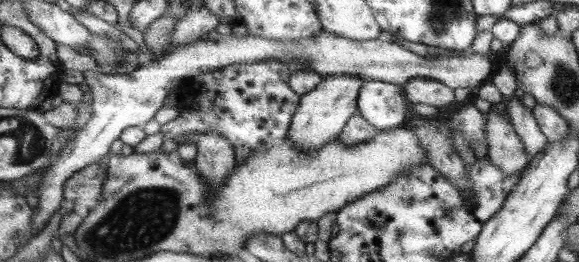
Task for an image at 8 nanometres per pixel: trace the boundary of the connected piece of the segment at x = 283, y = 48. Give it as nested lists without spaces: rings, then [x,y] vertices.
[[[324,30],[323,32],[314,34],[312,37],[307,37],[303,40],[273,40],[270,38],[260,37],[246,33],[245,36],[236,36],[231,34],[225,36],[216,41],[211,40],[198,40],[190,45],[184,47],[174,48],[163,57],[158,60],[143,62],[140,67],[135,69],[129,74],[105,74],[104,72],[97,72],[96,70],[87,71],[84,75],[84,80],[87,85],[91,88],[93,95],[93,112],[90,121],[86,123],[86,126],[75,135],[70,143],[65,147],[63,154],[53,160],[52,166],[43,175],[43,181],[41,181],[41,188],[38,191],[38,208],[35,211],[32,237],[38,235],[42,229],[44,229],[49,222],[52,214],[57,211],[62,205],[62,201],[65,199],[64,186],[66,181],[70,179],[77,171],[84,169],[91,163],[102,161],[108,158],[109,149],[112,147],[112,143],[116,139],[121,139],[121,135],[127,128],[130,127],[142,127],[148,121],[155,119],[156,113],[164,105],[166,97],[172,93],[176,85],[185,83],[189,78],[196,78],[206,72],[212,72],[222,70],[230,65],[235,64],[252,64],[260,63],[262,61],[268,61],[274,59],[283,63],[284,65],[304,65],[307,69],[319,73],[323,77],[330,77],[331,75],[355,75],[363,81],[385,81],[386,83],[394,83],[396,85],[406,85],[410,79],[414,77],[425,77],[428,79],[436,79],[441,81],[454,89],[460,89],[460,87],[476,87],[481,86],[484,82],[488,82],[491,79],[490,73],[492,71],[492,63],[495,61],[495,56],[492,52],[488,52],[482,56],[476,52],[467,52],[465,56],[453,56],[453,57],[422,57],[411,49],[405,48],[396,42],[384,41],[380,39],[368,40],[368,41],[356,41],[337,33]]]

